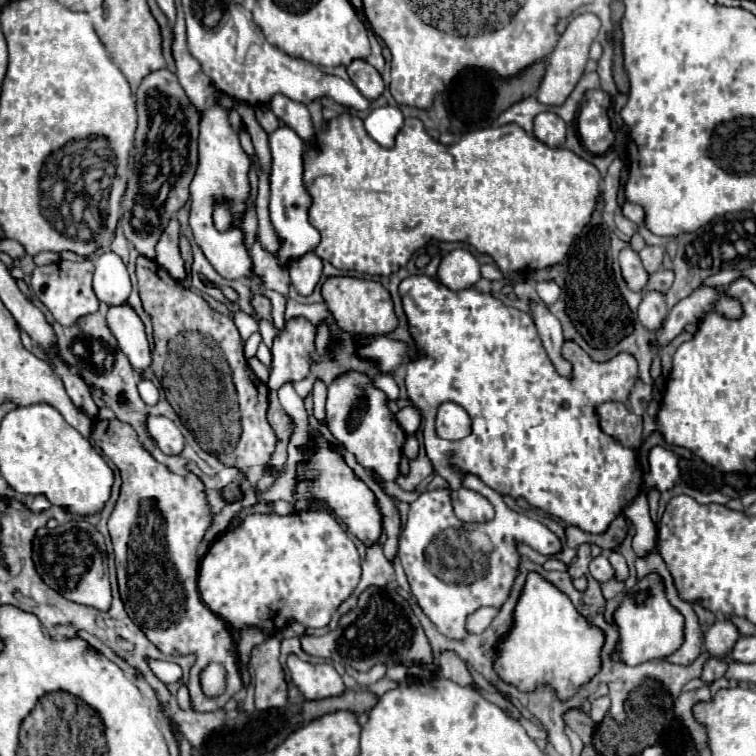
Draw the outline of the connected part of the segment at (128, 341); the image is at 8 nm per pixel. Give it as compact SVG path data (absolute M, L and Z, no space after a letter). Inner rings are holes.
M125 302L123 306L111 306L107 312L107 324L119 342L121 352L129 358L137 372L145 372L151 364L149 342L145 336L145 324L137 312Z

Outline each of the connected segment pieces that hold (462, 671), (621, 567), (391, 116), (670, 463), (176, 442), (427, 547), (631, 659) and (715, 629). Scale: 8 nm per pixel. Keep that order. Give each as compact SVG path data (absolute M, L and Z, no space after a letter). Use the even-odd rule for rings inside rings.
M443 652L439 656L439 672L441 672L441 666L443 666L443 676L457 682L459 686L475 686L467 666L453 654L453 652Z
M609 550L607 558L609 558L609 562L611 562L613 568L615 568L615 576L617 576L619 580L625 580L625 578L627 578L627 562L625 562L625 558L621 556L621 552L619 552L619 550Z
M383 106L383 108L373 108L369 116L363 120L367 134L381 146L389 148L393 146L395 134L403 126L403 114L395 106Z
M653 446L649 450L649 472L643 478L643 490L659 490L665 492L669 490L677 480L679 480L679 466L677 458L663 446Z
M147 416L147 432L165 454L179 454L183 450L183 434L165 416Z
M463 474L461 484L469 490L479 492L495 506L495 518L491 522L465 524L457 520L449 502L449 490L433 490L423 492L411 504L405 530L399 538L399 558L417 604L421 606L423 614L435 624L437 632L451 640L465 640L469 636L469 630L465 626L469 614L473 614L481 606L499 608L507 600L515 578L519 576L519 542L545 556L555 556L561 552L561 540L547 526L509 510L503 496L485 486L481 478L475 478L475 474Z
M647 576L639 580L619 602L613 620L619 628L619 638L611 658L627 666L637 666L653 658L665 658L673 654L683 642L683 616L665 600L661 578Z
M723 618L709 628L709 642L707 642L707 630L705 630L703 644L711 652L711 656L725 656L731 652L731 648L739 638L741 638L739 628L729 618Z

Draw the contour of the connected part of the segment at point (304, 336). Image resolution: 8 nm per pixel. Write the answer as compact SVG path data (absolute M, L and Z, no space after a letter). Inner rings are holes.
M289 318L285 326L275 334L271 354L273 362L269 366L269 390L279 390L287 382L299 382L309 376L311 360L315 354L317 326L307 318Z

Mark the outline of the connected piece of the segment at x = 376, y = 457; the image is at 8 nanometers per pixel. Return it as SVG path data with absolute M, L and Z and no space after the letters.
M351 372L337 378L329 386L327 396L327 428L333 438L349 450L355 460L385 482L393 482L399 474L399 460L405 444L405 432L397 424L393 412L387 408L387 396L377 390L363 374Z

